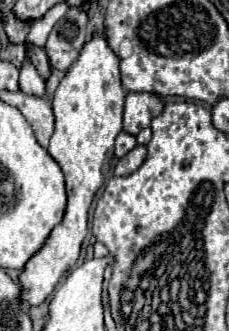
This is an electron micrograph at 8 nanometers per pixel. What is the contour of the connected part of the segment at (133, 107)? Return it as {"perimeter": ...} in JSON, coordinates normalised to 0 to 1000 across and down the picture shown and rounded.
{"perimeter":[[[563,278],[546,302],[537,393],[598,405],[616,387],[642,387],[651,369],[712,338],[712,296],[668,278]]]}

